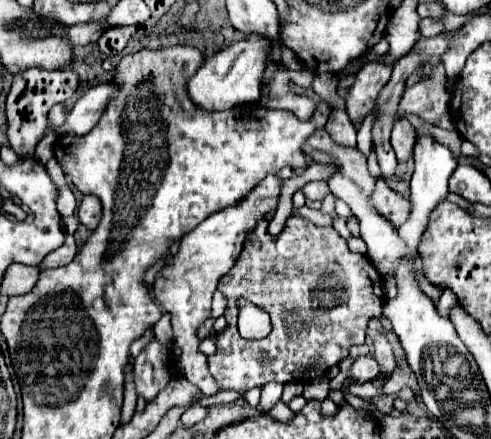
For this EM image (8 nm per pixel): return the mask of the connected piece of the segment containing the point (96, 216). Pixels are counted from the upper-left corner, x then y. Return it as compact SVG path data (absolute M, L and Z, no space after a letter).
M84 197L80 207L78 207L78 221L88 229L88 231L94 231L100 223L100 217L102 217L102 205L96 197Z

